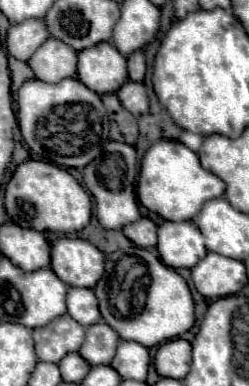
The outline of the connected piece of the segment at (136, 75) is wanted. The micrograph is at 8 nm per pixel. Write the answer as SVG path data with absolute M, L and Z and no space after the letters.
M140 49L128 55L128 73L130 73L132 81L142 81L144 79L146 59L144 59L144 53Z

